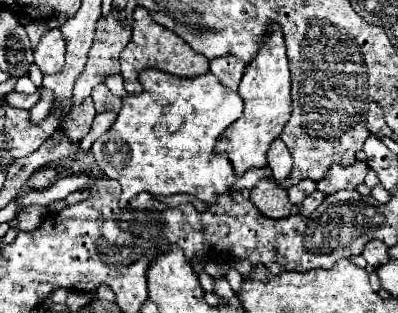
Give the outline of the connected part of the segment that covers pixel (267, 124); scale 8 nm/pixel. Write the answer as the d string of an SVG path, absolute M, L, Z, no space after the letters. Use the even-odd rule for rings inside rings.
M273 26L265 44L259 48L255 60L245 68L243 80L239 84L239 96L245 102L243 116L233 122L217 140L215 152L225 152L233 164L235 178L241 178L249 168L265 168L267 152L275 138L281 136L289 116L291 116L291 74L289 60L285 56L283 32L279 26Z

